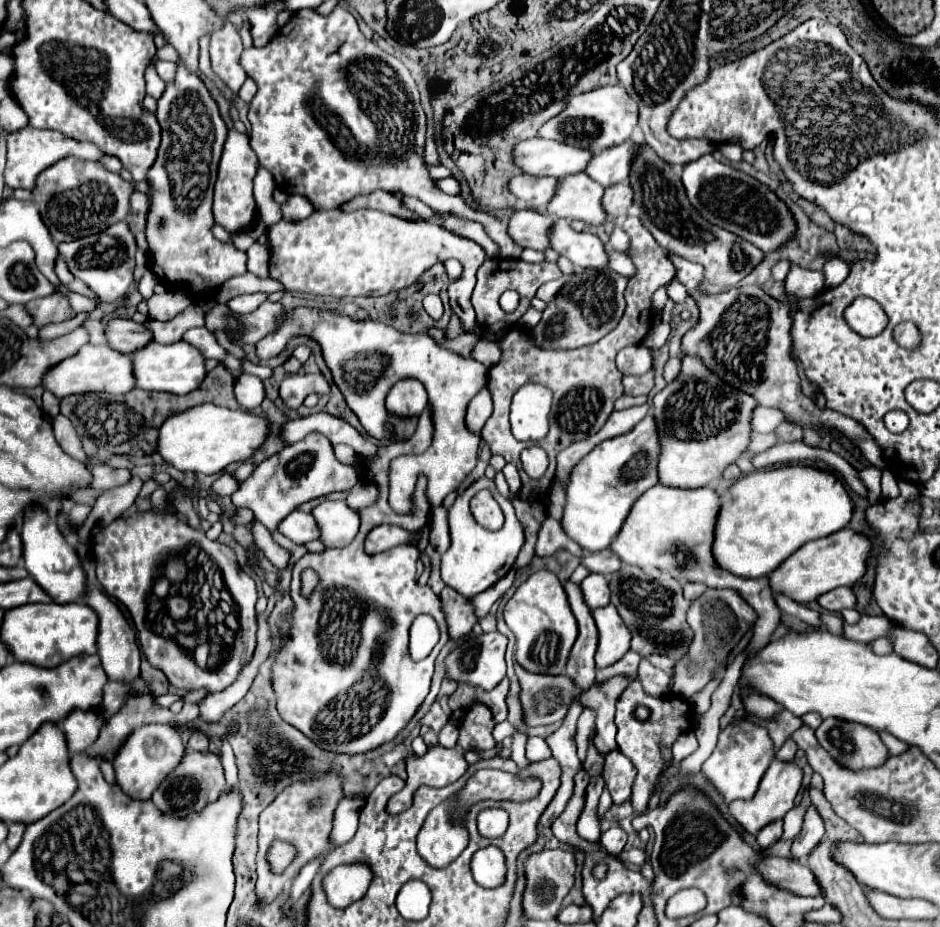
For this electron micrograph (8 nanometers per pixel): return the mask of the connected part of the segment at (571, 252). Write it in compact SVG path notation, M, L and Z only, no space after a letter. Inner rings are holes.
M555 220L551 228L551 248L583 270L609 266L603 242L591 232L575 232L565 220Z

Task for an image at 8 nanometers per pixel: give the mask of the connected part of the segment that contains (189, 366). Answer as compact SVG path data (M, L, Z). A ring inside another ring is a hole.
M185 340L169 344L169 346L153 342L151 346L147 346L147 350L137 350L131 356L133 356L133 364L135 364L137 388L143 388L143 390L161 390L161 392L171 392L171 394L183 396L183 394L197 390L207 374L203 354Z

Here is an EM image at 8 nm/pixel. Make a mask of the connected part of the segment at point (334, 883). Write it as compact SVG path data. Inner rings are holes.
M337 866L323 878L323 892L327 902L335 908L345 908L357 902L367 892L373 878L367 866Z

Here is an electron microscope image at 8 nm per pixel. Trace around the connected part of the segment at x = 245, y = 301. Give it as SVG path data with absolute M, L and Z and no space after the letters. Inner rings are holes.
M247 294L247 296L235 296L227 302L227 308L231 312L237 312L237 314L249 314L253 310L259 308L259 304L263 304L267 300L265 294Z

